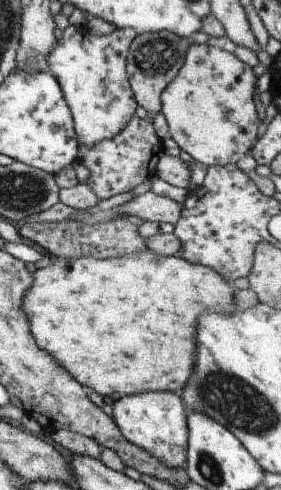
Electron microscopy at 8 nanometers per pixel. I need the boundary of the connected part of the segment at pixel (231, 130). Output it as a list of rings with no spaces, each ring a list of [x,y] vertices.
[[[190,42],[182,67],[160,93],[160,112],[172,141],[206,167],[235,164],[258,135],[259,121],[252,98],[257,80],[251,67],[231,52]]]

